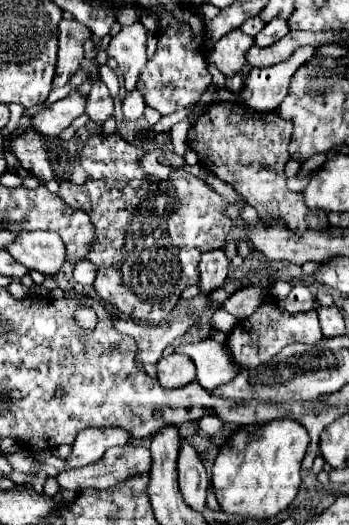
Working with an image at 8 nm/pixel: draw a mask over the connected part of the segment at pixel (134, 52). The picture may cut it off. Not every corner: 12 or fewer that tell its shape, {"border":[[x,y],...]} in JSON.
{"border":[[123,26],[107,46],[127,94],[147,62],[147,28]]}

